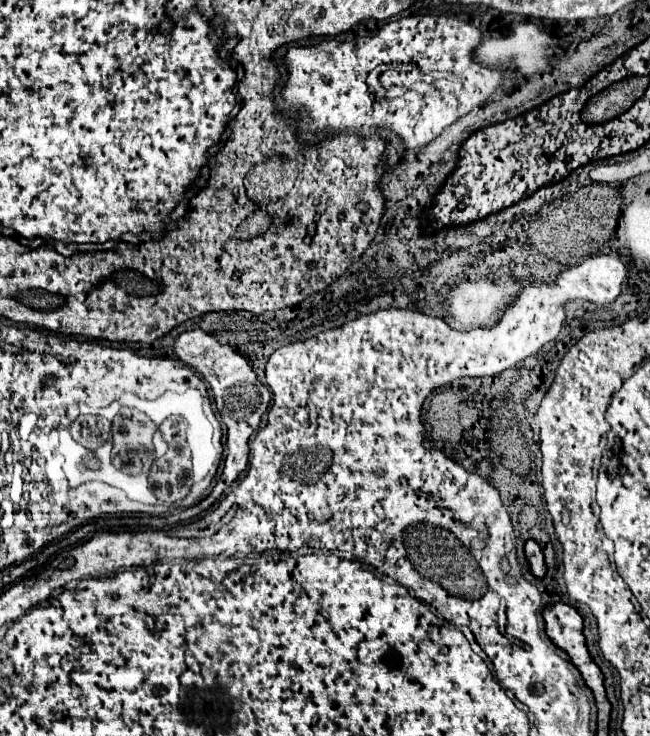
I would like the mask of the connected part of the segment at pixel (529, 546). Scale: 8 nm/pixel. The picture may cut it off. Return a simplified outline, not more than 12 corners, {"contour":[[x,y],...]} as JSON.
{"contour":[[535,541],[525,543],[525,555],[537,577],[547,573],[541,547]]}

